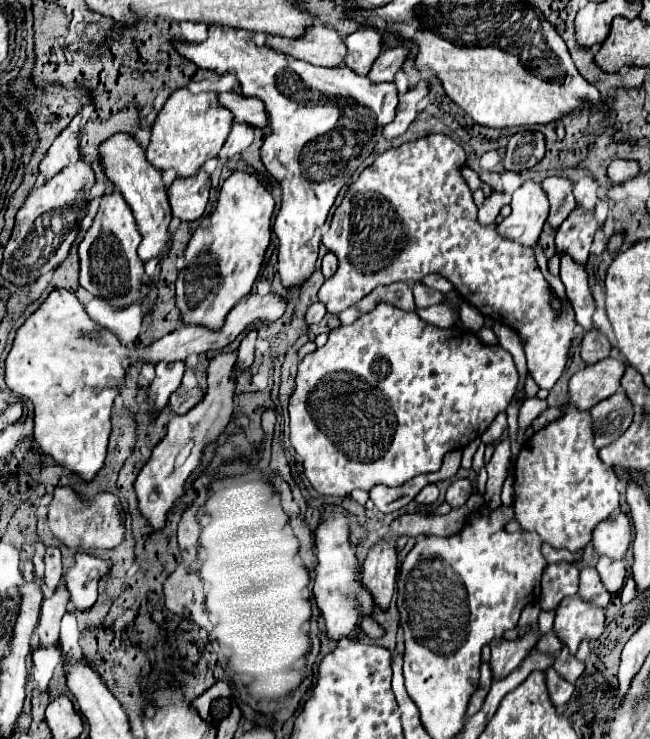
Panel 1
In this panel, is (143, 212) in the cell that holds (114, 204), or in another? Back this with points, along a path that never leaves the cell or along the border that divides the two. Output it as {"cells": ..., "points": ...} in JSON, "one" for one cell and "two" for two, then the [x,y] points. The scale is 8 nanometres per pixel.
{"cells":"two","points":[[113,192],[120,193],[132,210],[132,215],[142,236],[142,242],[138,247],[137,254],[145,262]]}

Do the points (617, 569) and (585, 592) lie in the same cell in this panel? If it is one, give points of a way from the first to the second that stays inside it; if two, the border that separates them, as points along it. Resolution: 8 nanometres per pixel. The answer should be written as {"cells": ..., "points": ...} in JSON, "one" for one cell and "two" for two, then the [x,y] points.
{"cells":"two","points":[[595,568],[598,572],[598,575],[600,576],[600,579],[602,580],[602,583],[604,584],[604,587],[611,594]]}

